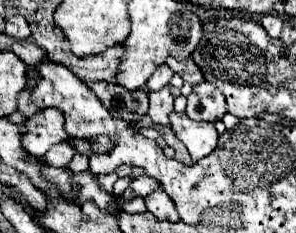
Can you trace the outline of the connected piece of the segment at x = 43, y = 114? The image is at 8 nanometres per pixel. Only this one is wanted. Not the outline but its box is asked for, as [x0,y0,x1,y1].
[21,109,93,157]

